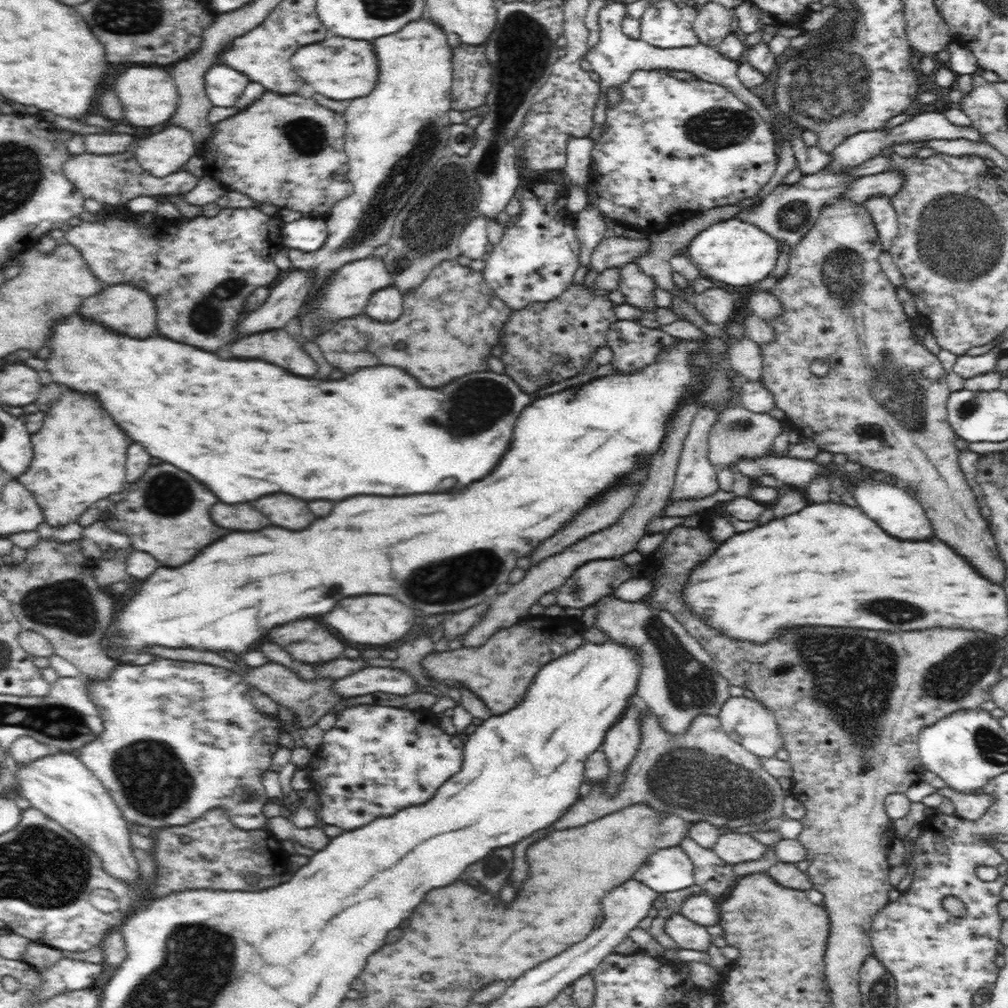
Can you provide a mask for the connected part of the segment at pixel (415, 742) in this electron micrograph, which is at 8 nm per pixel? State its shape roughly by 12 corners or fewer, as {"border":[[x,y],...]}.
{"border":[[408,709],[337,716],[307,770],[322,823],[428,802],[464,737]]}

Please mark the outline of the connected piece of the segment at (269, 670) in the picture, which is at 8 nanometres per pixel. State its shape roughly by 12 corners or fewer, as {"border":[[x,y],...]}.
{"border":[[280,664],[250,668],[246,682],[300,716],[304,728],[340,700],[335,680],[302,680]]}

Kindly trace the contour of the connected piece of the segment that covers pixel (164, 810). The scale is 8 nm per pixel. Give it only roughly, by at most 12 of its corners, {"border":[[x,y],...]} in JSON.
{"border":[[156,660],[92,681],[78,752],[132,824],[268,830],[286,724],[242,676]]}

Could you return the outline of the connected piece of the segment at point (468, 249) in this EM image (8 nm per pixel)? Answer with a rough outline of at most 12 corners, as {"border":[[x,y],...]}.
{"border":[[476,217],[462,229],[462,256],[480,260],[487,254],[489,219]]}

